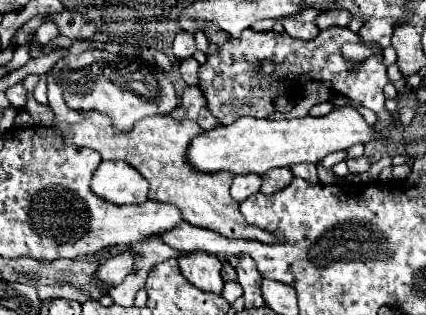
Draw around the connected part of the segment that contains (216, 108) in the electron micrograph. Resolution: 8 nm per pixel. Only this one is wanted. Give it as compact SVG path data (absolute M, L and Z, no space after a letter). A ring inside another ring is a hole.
M207 24L205 36L209 40L209 48L207 62L199 66L199 88L205 94L209 112L221 124L233 124L241 116L267 118L275 114L275 98L281 94L297 94L305 82L327 82L333 92L373 110L385 128L393 128L393 114L385 108L383 96L383 86L389 78L381 48L377 48L377 52L367 60L351 64L341 54L341 46L363 40L359 40L359 34L349 28L331 26L319 32L315 40L303 42L299 38L291 38L287 32L277 34L255 30L245 30L241 38L231 38L227 32L219 32L219 28Z

